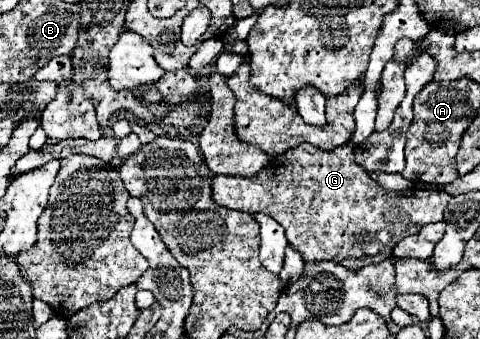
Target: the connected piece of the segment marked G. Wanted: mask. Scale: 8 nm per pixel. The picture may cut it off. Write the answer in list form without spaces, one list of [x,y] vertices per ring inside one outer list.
[[[348,141],[334,151],[320,151],[310,143],[302,143],[296,149],[286,151],[270,159],[268,167],[256,177],[240,175],[214,175],[212,179],[212,199],[226,207],[246,213],[266,213],[278,221],[288,237],[288,243],[302,255],[306,263],[336,261],[348,269],[366,267],[392,257],[396,243],[408,235],[418,233],[428,223],[442,221],[444,209],[450,201],[448,193],[438,193],[432,189],[408,189],[408,191],[384,191],[356,161],[354,143]]]

